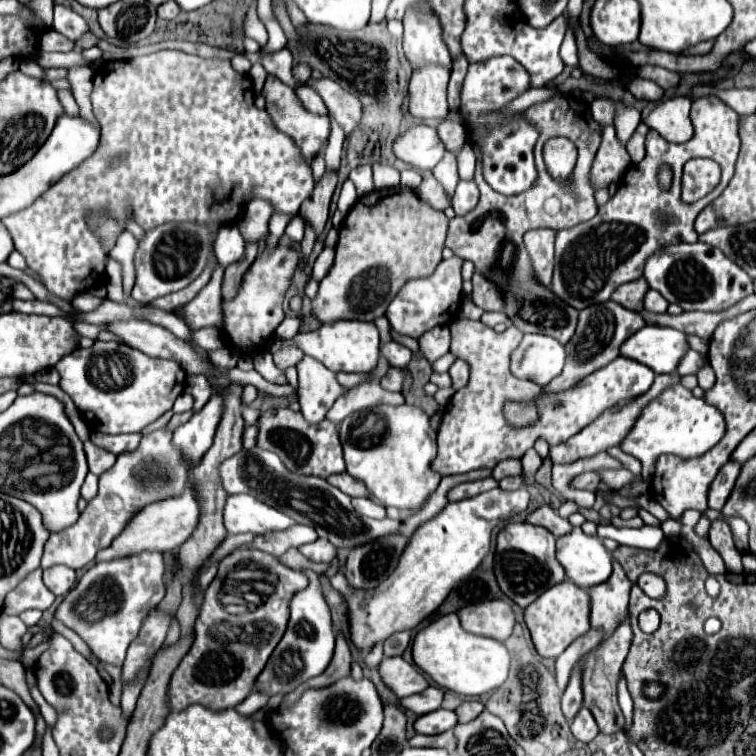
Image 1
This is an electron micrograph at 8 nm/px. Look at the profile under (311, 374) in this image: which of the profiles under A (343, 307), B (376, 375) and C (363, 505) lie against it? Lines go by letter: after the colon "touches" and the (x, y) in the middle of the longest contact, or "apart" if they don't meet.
A: apart
B: touches (333, 403)
C: apart

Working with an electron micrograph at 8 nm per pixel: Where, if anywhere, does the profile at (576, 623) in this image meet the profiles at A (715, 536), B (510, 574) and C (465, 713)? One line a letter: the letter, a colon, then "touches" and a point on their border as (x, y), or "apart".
A: apart
B: touches (545, 591)
C: apart

